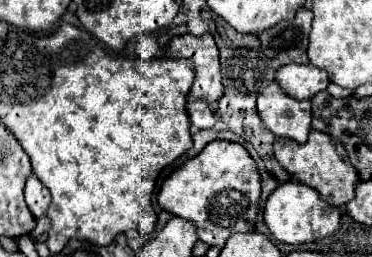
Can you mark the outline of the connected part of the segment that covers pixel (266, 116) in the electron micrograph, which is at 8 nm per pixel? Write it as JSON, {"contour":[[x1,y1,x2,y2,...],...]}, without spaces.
{"contour":[[272,82,258,96,258,114,274,136,306,144,312,128,310,100,294,100,286,96,276,82]]}

